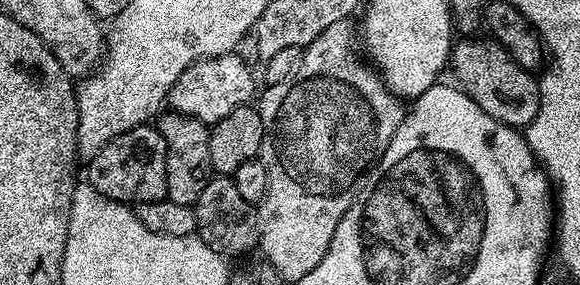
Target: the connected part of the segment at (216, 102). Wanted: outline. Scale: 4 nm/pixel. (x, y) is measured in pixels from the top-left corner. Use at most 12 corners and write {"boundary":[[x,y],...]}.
{"boundary":[[238,52],[193,62],[169,109],[213,124],[254,94]]}

